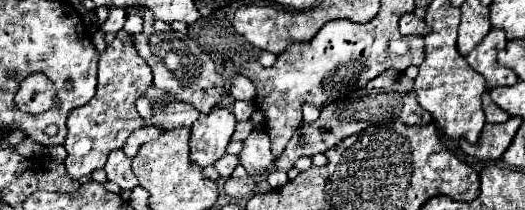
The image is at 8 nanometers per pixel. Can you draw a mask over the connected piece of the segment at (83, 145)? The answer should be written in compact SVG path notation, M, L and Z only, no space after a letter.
M114 39L100 55L96 95L92 97L90 103L74 109L68 115L68 135L64 141L64 149L68 151L64 159L68 177L78 181L84 179L86 173L92 173L94 169L102 169L108 153L114 147L122 147L126 137L134 129L144 127L134 101L140 95L144 95L144 91L150 85L152 85L152 71L148 69L146 61L140 61L140 55L132 47L132 39L128 41Z

